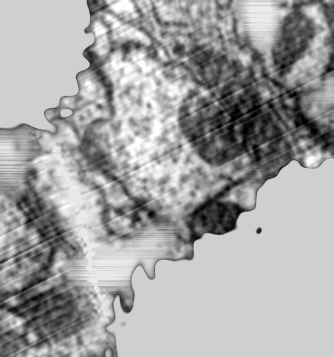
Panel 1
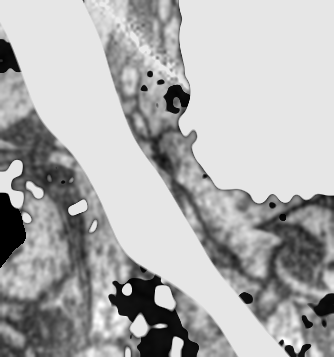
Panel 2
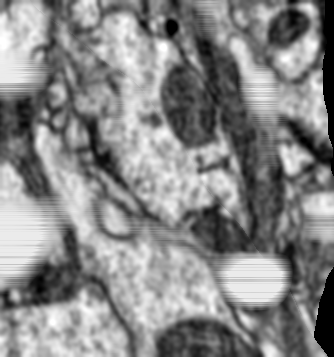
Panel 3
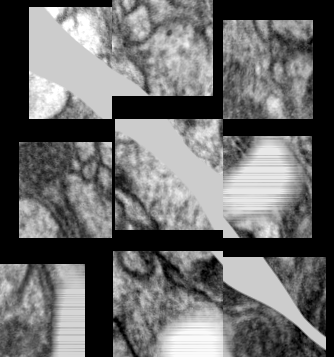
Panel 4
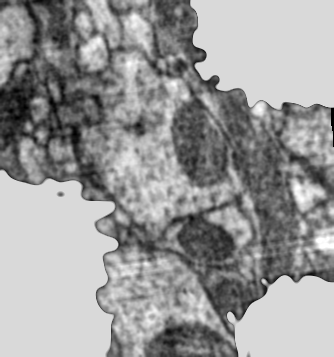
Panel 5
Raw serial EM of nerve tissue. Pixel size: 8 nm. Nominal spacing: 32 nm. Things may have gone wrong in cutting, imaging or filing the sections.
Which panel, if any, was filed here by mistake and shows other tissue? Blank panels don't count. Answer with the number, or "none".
none

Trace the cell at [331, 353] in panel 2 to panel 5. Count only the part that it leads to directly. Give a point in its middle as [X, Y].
[229, 293]

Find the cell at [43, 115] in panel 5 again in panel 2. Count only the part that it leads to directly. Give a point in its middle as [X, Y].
[130, 76]

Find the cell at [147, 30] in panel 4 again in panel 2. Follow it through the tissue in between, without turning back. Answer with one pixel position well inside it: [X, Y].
[172, 34]

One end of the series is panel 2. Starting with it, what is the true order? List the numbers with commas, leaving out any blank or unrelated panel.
2, 1, 4, 3, 5

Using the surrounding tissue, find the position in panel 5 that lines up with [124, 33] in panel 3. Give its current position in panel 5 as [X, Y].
[134, 73]

